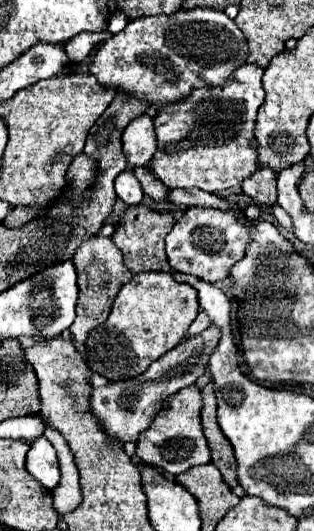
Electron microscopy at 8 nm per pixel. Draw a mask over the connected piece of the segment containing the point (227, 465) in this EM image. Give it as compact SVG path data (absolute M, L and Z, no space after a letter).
M213 382L205 384L201 388L203 396L203 408L201 408L201 424L207 438L207 446L211 450L211 462L221 470L223 480L229 486L237 486L235 480L235 456L231 452L229 440L223 436L219 424L217 424L217 404L215 404L215 392Z

